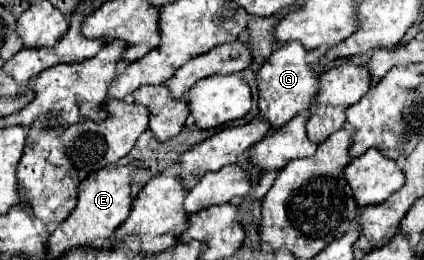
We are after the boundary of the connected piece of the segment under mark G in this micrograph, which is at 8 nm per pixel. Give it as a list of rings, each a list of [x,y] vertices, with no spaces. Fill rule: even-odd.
[[[291,41],[285,47],[271,53],[271,57],[261,65],[257,73],[257,89],[259,89],[259,115],[271,125],[271,129],[283,127],[283,123],[291,121],[301,111],[311,107],[311,101],[317,93],[319,75],[311,71],[307,65],[307,49],[299,41]]]

